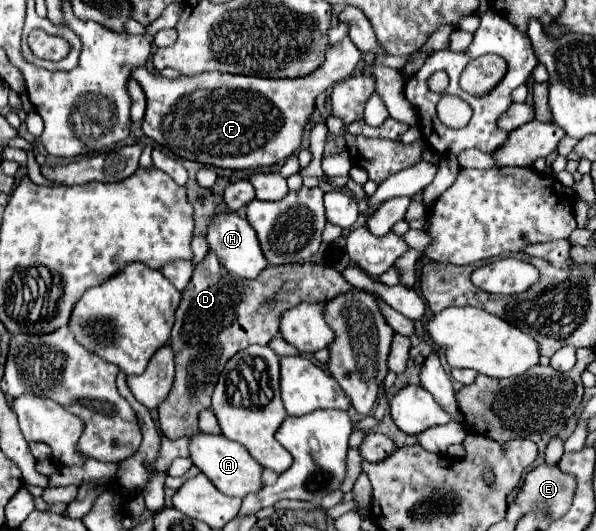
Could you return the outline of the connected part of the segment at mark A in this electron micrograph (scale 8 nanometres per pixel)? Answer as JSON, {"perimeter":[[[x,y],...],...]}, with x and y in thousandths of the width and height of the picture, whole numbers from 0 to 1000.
{"perimeter":[[[334,814],[331,821],[320,825],[320,866],[324,874],[381,934],[398,934],[398,938],[411,938],[414,930],[431,930],[441,919],[438,908],[438,874],[431,874],[431,866],[424,866],[424,859],[414,851],[411,840],[378,825],[374,817],[357,821],[357,817],[344,817]]]}

